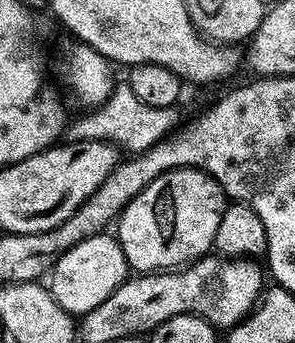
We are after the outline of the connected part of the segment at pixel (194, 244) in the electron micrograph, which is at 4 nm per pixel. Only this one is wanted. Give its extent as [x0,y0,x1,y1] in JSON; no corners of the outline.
[117,170,229,275]

